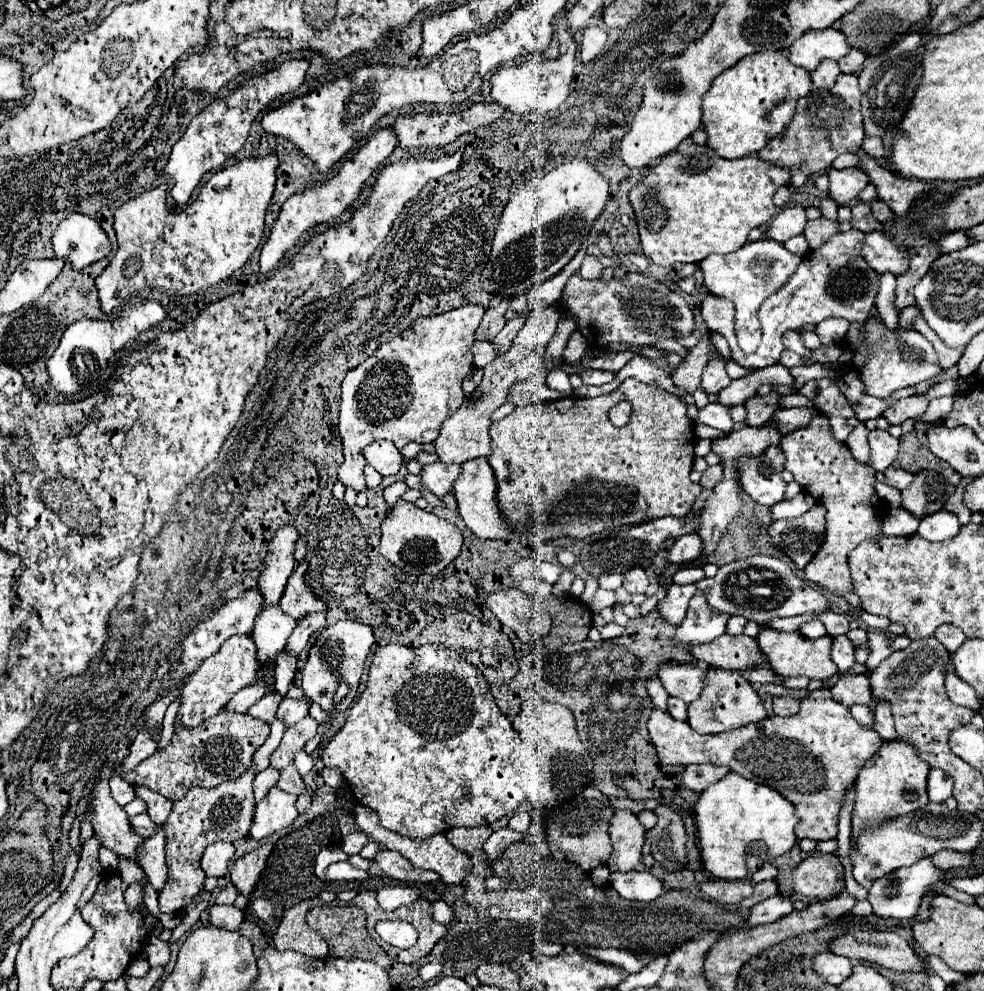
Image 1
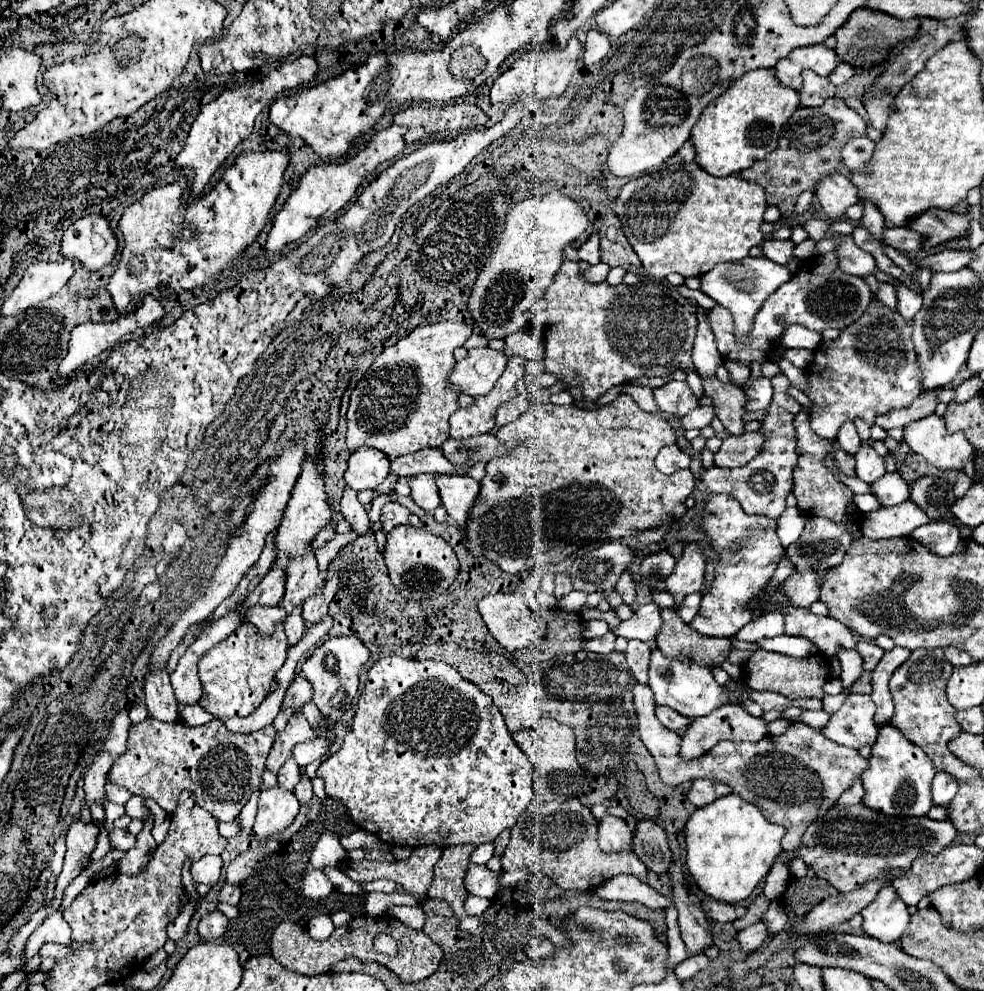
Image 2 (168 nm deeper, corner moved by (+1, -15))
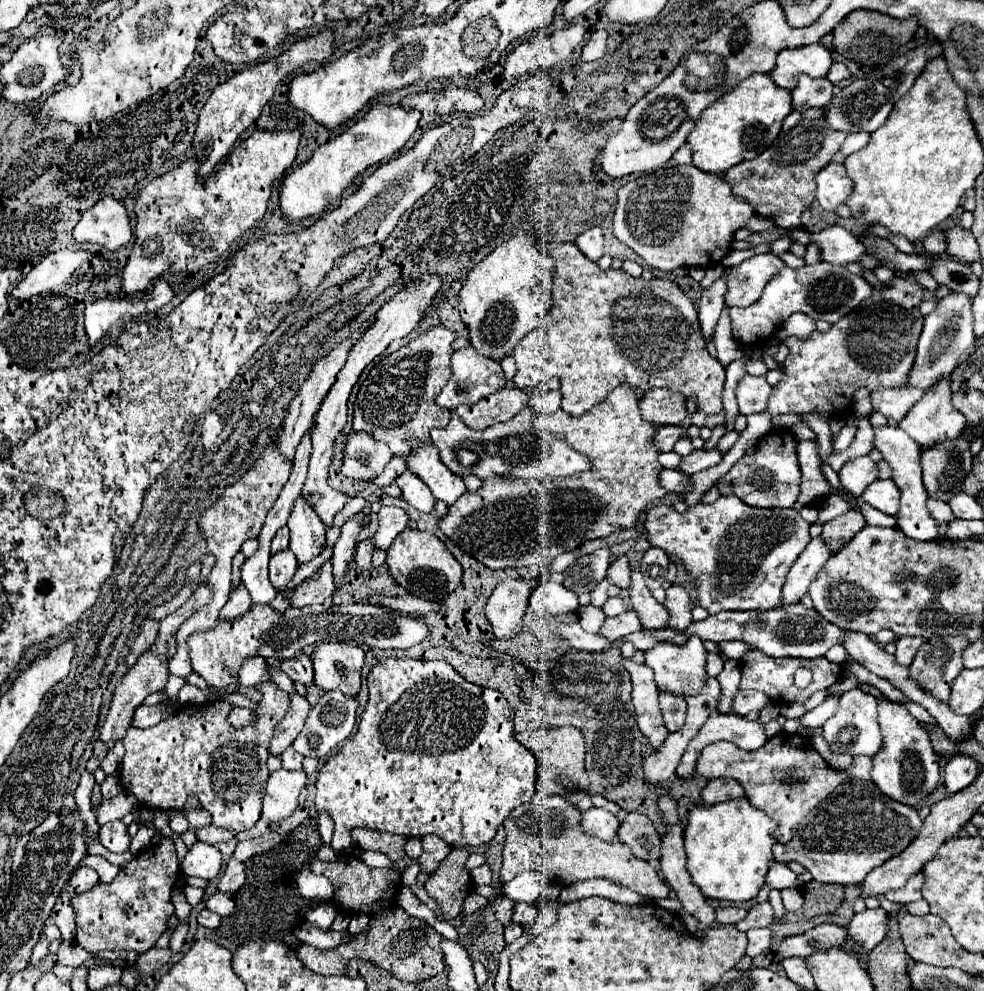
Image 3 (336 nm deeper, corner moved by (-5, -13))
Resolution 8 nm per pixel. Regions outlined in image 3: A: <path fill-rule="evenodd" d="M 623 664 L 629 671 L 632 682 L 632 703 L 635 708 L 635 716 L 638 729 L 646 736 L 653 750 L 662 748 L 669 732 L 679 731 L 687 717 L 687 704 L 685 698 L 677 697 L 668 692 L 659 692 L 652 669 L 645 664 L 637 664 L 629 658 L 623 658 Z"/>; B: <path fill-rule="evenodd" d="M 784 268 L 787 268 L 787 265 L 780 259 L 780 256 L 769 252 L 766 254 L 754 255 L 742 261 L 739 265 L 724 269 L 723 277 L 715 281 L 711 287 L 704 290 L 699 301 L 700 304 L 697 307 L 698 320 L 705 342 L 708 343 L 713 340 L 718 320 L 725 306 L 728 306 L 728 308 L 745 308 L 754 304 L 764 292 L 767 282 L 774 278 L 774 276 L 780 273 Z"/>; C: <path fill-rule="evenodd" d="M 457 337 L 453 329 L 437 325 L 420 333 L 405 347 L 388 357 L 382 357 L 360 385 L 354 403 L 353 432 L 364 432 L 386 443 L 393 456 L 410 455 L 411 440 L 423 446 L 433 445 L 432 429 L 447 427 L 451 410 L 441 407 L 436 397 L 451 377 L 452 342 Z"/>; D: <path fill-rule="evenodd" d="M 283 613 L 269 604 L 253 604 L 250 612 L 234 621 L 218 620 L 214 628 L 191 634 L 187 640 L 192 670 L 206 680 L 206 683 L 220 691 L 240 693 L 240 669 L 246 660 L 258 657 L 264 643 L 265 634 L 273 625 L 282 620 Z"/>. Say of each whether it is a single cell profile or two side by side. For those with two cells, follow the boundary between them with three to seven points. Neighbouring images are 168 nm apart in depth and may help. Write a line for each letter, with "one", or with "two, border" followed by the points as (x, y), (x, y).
A: two, border (659, 692), (658, 705), (664, 726), (669, 731)
B: two, border (722, 277), (726, 285), (723, 294), (725, 305)
C: one
D: one

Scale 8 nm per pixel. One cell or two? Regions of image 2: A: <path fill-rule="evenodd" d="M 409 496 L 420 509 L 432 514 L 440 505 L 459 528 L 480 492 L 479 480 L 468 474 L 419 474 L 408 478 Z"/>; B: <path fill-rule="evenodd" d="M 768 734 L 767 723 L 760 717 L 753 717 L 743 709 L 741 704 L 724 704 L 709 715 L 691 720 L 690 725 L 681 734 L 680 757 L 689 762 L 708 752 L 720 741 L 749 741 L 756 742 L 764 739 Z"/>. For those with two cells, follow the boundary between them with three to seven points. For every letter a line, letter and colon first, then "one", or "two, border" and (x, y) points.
A: two, border (433, 475), (437, 490), (441, 504)
B: one

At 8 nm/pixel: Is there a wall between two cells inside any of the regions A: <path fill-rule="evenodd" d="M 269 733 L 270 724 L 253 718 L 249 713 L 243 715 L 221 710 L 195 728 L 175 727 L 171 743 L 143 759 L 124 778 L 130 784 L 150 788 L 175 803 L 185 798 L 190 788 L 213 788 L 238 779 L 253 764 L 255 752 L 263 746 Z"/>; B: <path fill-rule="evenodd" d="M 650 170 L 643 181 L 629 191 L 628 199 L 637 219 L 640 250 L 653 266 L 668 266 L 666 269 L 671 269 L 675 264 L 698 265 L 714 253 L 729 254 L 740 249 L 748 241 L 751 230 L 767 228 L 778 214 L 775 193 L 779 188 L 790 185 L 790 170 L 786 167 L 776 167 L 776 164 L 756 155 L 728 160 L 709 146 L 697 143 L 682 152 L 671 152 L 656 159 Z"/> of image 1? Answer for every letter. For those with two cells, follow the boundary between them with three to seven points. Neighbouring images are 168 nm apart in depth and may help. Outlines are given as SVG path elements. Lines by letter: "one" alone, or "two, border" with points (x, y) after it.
A: one
B: one

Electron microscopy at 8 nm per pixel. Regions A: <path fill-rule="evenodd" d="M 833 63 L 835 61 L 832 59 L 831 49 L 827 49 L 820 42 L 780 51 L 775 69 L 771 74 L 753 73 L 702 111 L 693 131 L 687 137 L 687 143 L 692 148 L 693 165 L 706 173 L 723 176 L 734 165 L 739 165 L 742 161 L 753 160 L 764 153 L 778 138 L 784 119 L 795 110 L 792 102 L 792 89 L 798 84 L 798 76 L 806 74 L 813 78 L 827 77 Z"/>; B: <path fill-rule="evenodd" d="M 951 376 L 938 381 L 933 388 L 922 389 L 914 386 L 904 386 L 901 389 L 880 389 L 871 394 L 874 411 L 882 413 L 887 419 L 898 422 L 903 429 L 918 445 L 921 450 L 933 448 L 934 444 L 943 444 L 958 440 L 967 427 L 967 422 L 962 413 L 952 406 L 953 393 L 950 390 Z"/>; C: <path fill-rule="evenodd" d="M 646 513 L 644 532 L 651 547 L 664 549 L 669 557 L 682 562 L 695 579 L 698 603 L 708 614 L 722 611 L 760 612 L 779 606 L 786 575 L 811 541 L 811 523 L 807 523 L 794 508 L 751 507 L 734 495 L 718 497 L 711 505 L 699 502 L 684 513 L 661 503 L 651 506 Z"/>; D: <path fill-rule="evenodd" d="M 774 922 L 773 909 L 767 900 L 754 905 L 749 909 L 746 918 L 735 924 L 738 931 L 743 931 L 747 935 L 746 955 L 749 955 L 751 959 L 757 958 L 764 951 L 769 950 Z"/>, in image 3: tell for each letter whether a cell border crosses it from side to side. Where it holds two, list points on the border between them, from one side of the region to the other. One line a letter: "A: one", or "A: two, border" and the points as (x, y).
A: two, border (770, 74), (769, 76), (777, 84), (791, 90)
B: two, border (932, 390), (915, 405), (898, 422)
C: one
D: two, border (771, 928), (753, 927), (744, 931)

